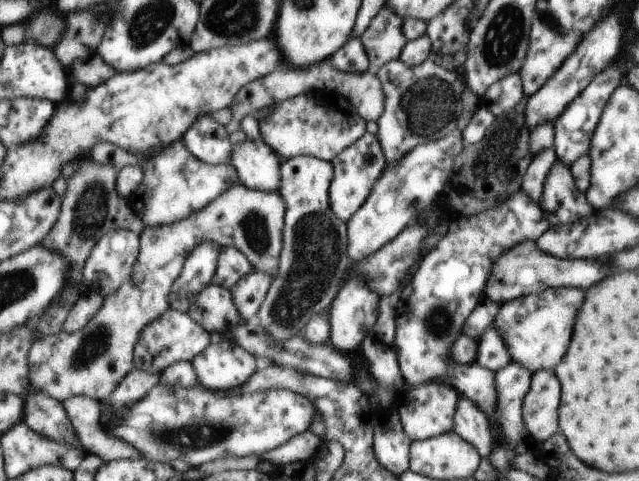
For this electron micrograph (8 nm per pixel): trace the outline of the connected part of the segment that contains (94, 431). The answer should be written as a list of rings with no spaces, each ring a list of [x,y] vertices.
[[[75,395],[75,397],[69,397],[63,401],[65,411],[79,435],[79,441],[83,445],[84,449],[90,453],[99,455],[105,462],[111,462],[112,460],[119,459],[145,459],[145,455],[135,449],[133,445],[129,445],[125,439],[119,439],[119,437],[113,437],[111,433],[101,425],[100,418],[102,415],[102,403],[88,397],[87,395]]]

